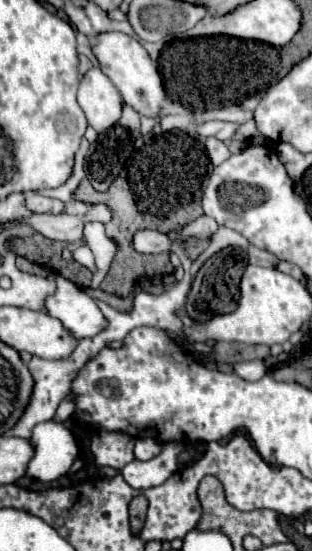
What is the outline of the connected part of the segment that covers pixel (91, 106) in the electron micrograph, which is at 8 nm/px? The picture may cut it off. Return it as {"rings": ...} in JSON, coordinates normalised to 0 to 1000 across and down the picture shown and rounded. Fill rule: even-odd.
{"rings":[[[292,123],[272,131],[272,138],[253,149],[247,181],[279,211],[279,221],[311,240],[343,236],[388,211],[388,171],[317,123]]]}

